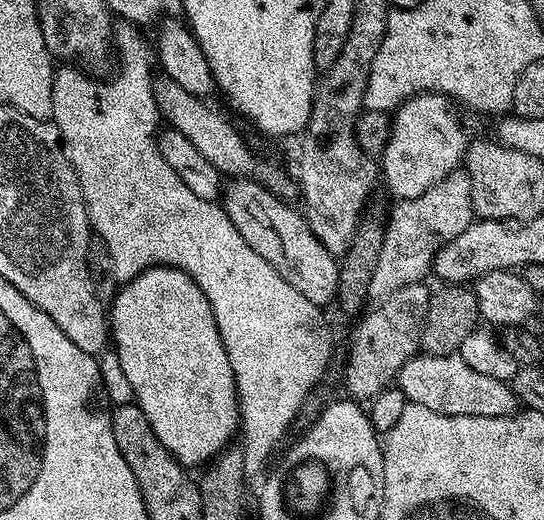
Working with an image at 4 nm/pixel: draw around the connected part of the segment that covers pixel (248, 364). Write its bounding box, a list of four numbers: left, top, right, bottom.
[52,21,330,481]

